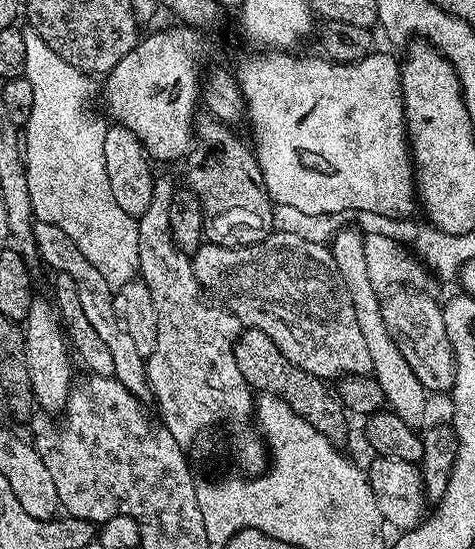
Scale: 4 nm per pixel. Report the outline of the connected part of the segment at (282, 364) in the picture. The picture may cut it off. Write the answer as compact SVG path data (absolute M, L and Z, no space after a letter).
M247 327L242 335L237 337L234 357L244 378L259 393L280 397L284 402L288 402L288 406L296 410L296 414L300 414L300 418L304 418L313 428L320 430L335 444L345 445L348 412L343 401L333 391L330 393L331 385L327 381L288 362L280 346L272 342L268 334L264 334L259 328Z

